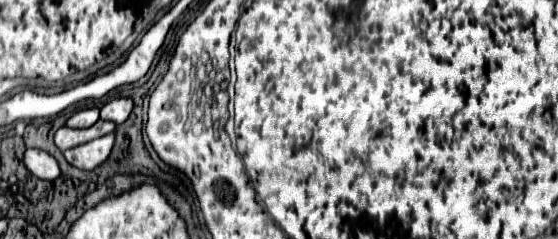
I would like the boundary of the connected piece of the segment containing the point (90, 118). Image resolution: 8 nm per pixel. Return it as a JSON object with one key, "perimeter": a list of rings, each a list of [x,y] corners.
{"perimeter":[[[85,108],[75,112],[69,120],[67,120],[67,128],[89,128],[99,120],[99,110],[97,108]]]}

